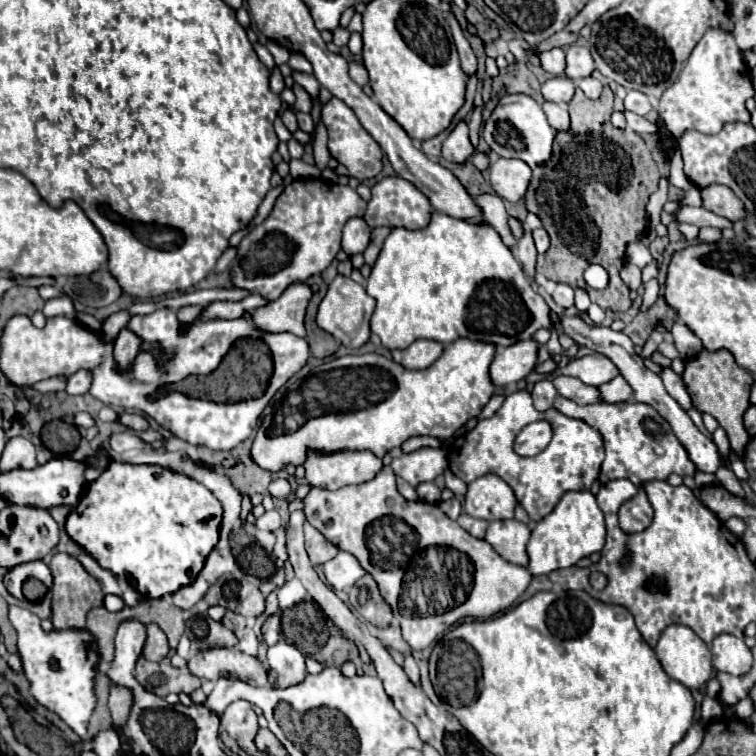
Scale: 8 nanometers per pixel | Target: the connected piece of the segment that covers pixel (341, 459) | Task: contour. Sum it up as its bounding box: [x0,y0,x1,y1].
[305,449,381,489]

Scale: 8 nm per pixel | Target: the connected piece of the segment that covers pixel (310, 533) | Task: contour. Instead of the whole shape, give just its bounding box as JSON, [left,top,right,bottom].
[305,523,337,565]

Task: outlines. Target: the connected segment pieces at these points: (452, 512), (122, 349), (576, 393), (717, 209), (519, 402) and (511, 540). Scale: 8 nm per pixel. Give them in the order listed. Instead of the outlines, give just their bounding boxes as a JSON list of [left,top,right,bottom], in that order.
[[439,499,461,519],[113,329,141,369],[553,375,601,405],[701,185,745,221],[449,391,605,523],[485,519,531,567]]

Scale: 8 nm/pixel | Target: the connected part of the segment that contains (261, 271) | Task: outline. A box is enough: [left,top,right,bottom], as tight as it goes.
[231,179,367,301]

